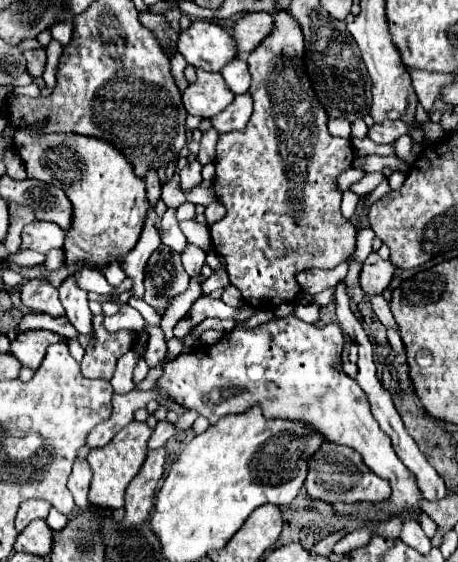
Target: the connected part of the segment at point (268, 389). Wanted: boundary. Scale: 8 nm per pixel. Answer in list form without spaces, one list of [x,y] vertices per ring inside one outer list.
[[[293,315],[283,319],[271,319],[269,323],[257,325],[257,327],[243,327],[235,325],[231,333],[225,333],[213,347],[207,347],[201,355],[201,347],[193,351],[191,355],[179,355],[173,361],[165,361],[163,377],[157,381],[163,389],[169,391],[175,403],[195,409],[199,415],[207,417],[209,423],[217,423],[221,417],[229,413],[243,413],[251,405],[259,405],[267,417],[281,417],[281,419],[303,419],[311,423],[317,431],[323,433],[327,441],[353,447],[357,453],[361,453],[365,465],[376,475],[389,480],[391,495],[387,501],[379,503],[377,509],[387,511],[389,515],[403,515],[403,511],[415,513],[415,521],[421,519],[421,491],[415,483],[415,475],[407,471],[403,461],[395,455],[391,447],[391,439],[379,429],[379,423],[375,423],[369,401],[363,393],[363,389],[355,383],[355,379],[347,377],[341,371],[341,351],[343,351],[343,331],[337,325],[325,325],[323,329],[317,329],[315,325],[309,325]]]

